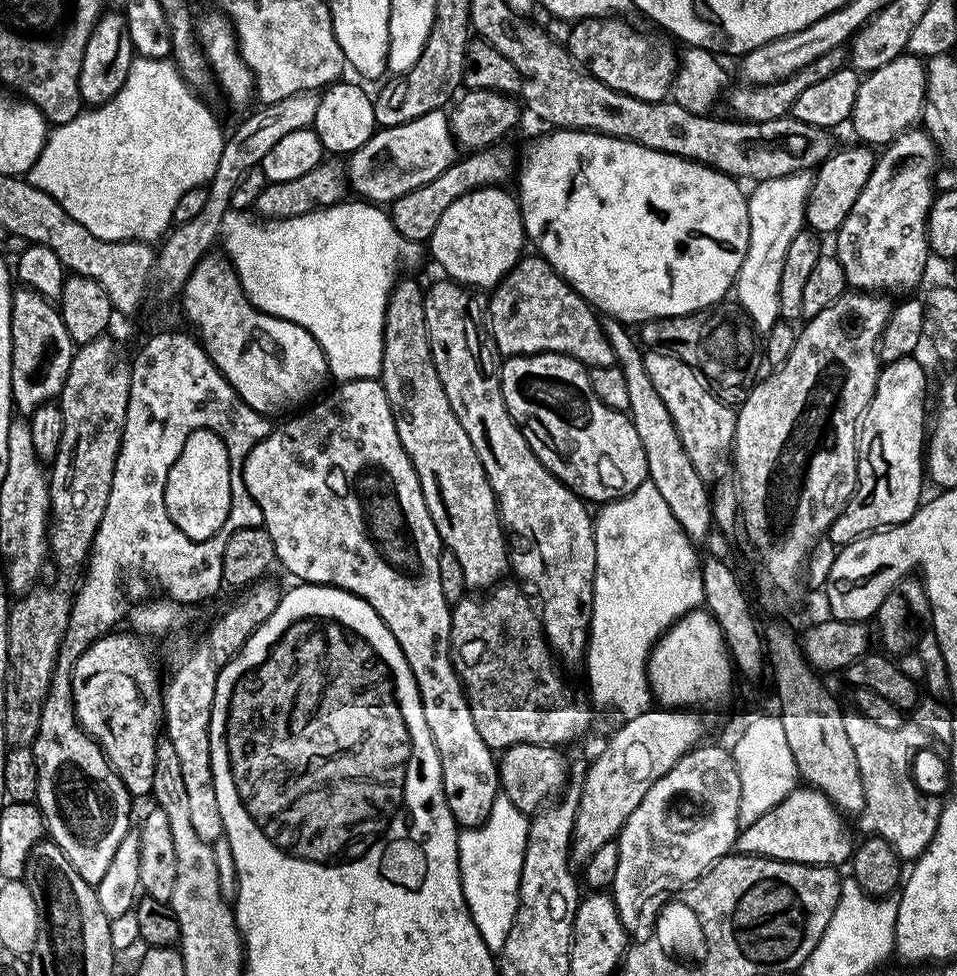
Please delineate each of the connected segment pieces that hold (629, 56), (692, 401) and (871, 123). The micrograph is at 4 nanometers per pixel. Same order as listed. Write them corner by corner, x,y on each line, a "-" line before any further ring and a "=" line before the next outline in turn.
610,15
575,21
571,25
572,33
566,39
572,59
597,80
622,94
630,94
646,102
665,99
671,93
672,82
676,78
677,53
672,53
670,45
631,28
624,20
627,19
=
645,351
644,361
646,374
650,374
654,390
658,390
662,402
666,402
666,410
670,410
670,418
674,418
678,438
682,438
682,446
686,446
686,454
690,454
694,470
698,470
704,481
715,481
716,471
727,456
729,459
730,449
736,439
736,412
733,405
719,400
716,393
704,383
704,377
699,372
686,366
686,362
670,352
=
905,54
886,62
878,70
867,73
858,86
850,127
856,131
857,141
868,146
887,146
907,132
921,119
926,90
926,64
921,57

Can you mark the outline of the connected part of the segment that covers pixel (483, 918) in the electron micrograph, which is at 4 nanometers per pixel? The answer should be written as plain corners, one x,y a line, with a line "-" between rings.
500,794
490,806
488,817
477,828
465,828
458,836
464,897
474,926
478,926
478,934
482,934
482,942
486,942
494,954
506,946
508,931
520,905
520,875
529,823
529,817
520,812
510,798

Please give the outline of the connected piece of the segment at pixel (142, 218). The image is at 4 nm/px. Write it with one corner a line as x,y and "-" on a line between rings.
136,56
122,90
118,90
113,100
89,107
70,122
57,124
49,131
42,154
26,179
38,190
50,194
94,238
159,241
173,223
178,198
188,190
207,185
214,170
218,170
218,158
222,158
226,132
200,100
203,99
192,91
171,59

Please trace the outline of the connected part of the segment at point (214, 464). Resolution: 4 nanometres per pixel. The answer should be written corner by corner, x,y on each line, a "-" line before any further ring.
208,428
192,431
167,474
164,497
171,521
192,541
205,541
216,536
229,517
232,505
229,486
229,454
224,440

